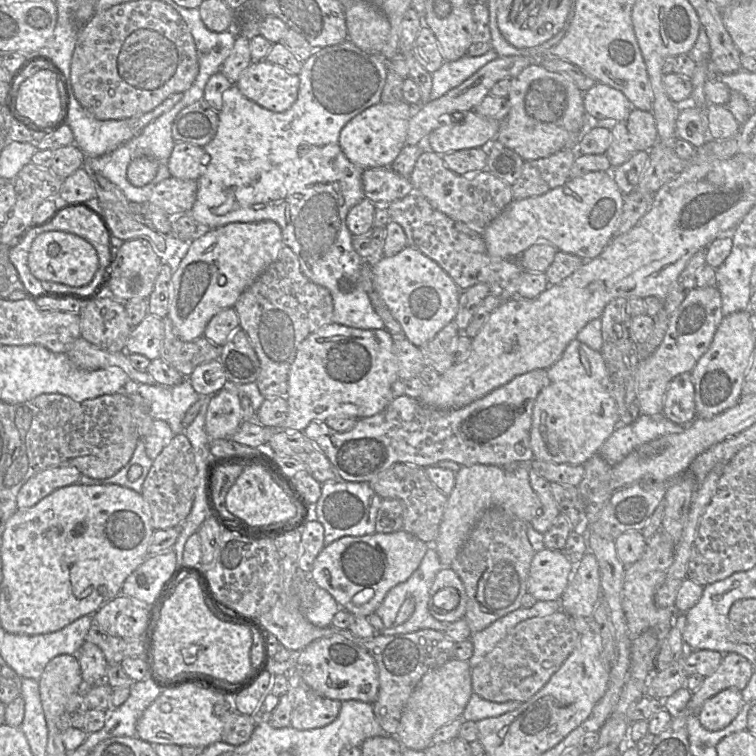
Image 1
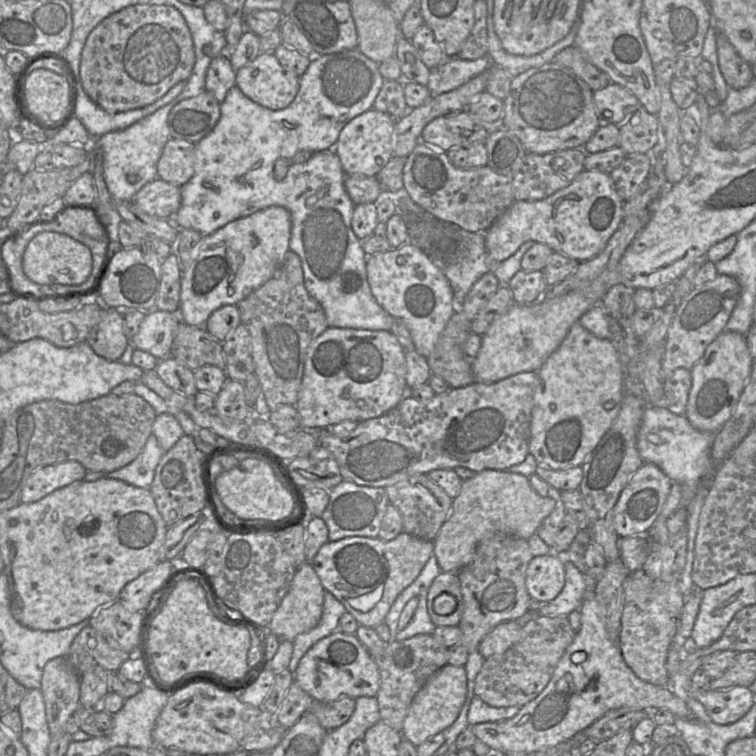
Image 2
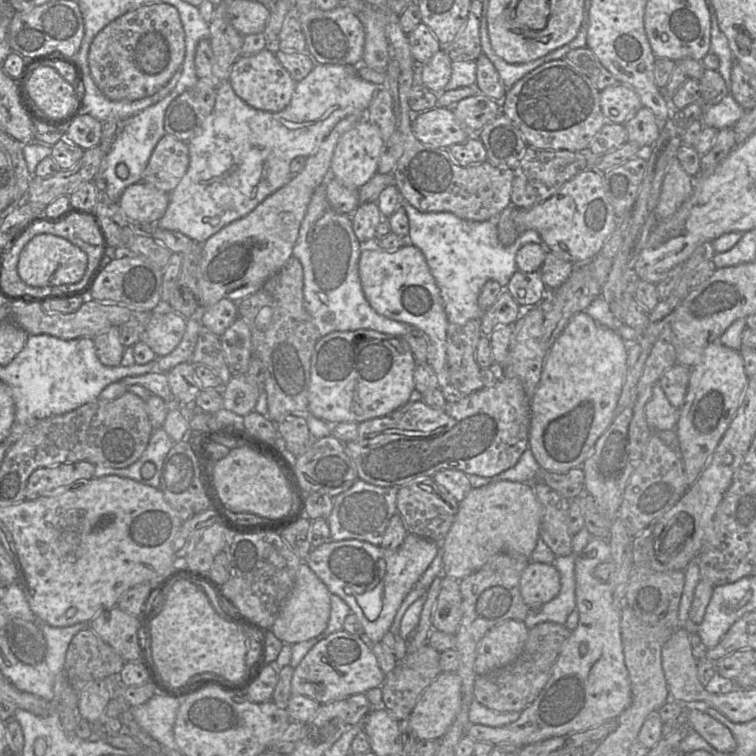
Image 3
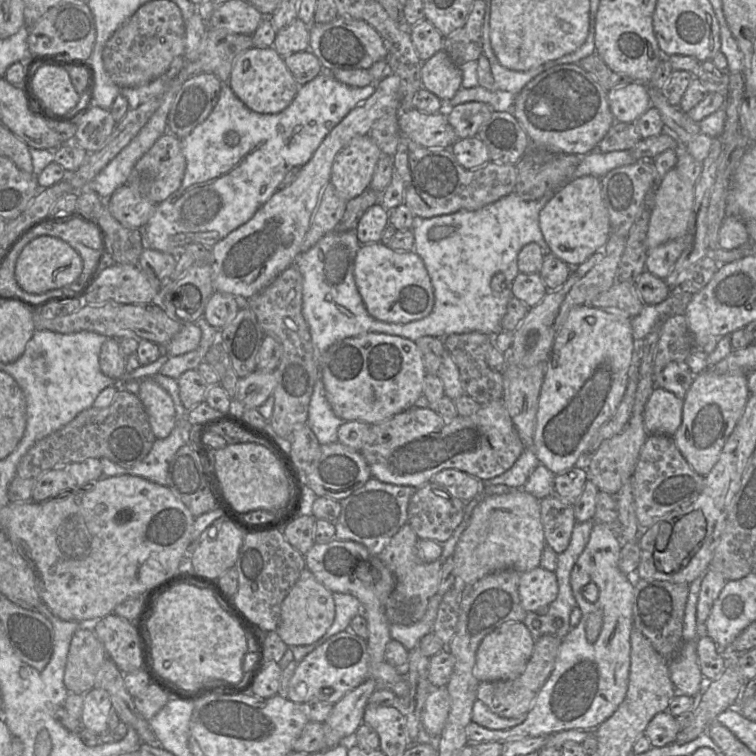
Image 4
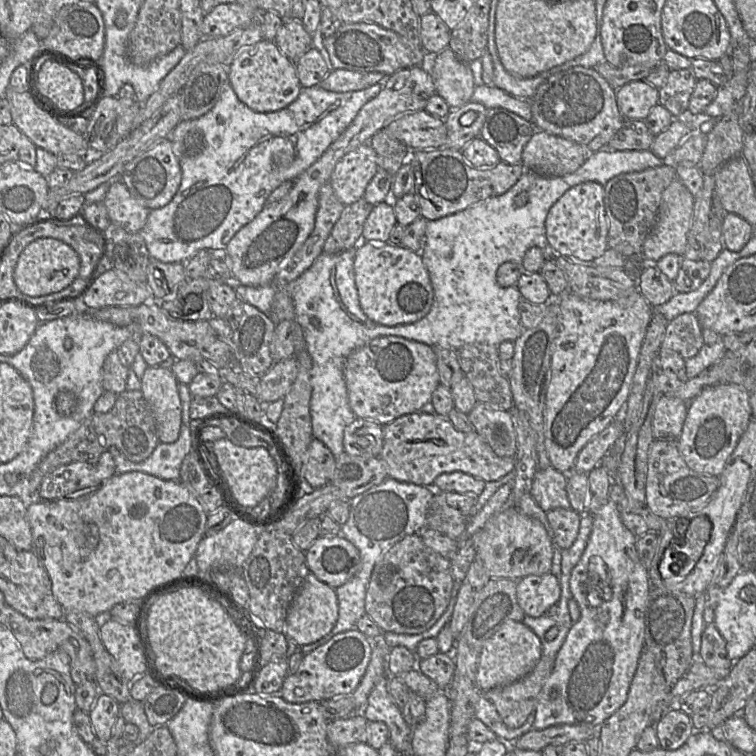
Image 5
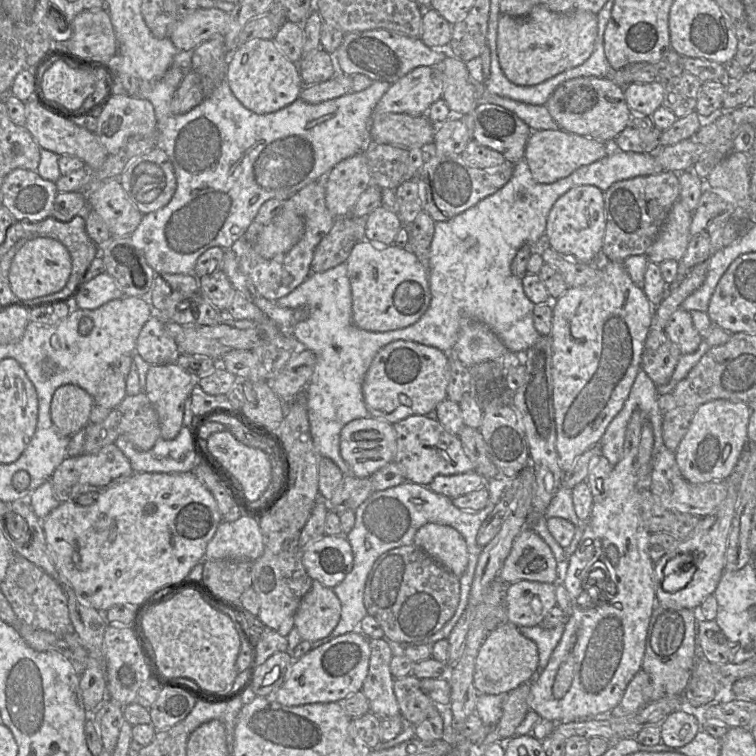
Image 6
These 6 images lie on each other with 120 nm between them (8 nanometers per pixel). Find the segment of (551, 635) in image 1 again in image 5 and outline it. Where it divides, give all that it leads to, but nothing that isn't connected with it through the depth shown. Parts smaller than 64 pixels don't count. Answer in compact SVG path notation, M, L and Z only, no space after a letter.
M541 655L534 669L523 678L482 691L482 695L494 704L507 727L521 727L530 713L535 712L538 695L554 668L555 660Z

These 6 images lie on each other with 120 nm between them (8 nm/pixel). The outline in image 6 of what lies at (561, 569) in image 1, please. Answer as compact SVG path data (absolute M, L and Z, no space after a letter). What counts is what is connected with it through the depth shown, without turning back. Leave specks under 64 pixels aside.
M520 580L508 585L506 592L507 620L520 626L541 625L544 617L556 605L556 584Z

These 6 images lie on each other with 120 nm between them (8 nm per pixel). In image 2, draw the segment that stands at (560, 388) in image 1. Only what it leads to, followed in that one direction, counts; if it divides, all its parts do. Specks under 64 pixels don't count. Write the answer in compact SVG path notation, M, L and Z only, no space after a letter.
M575 322L560 346L537 371L538 381L533 395L529 453L538 465L554 470L582 466L616 420L622 400L623 368L610 339L601 339Z

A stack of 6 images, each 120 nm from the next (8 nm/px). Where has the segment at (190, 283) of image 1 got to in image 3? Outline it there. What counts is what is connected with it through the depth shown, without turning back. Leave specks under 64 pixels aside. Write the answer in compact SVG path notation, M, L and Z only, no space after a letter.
M361 112L341 120L316 151L307 157L301 172L263 200L248 215L223 227L203 243L198 272L198 288L203 309L223 298L238 303L256 293L283 267L293 254L300 226L314 191L329 178L332 159L340 138L366 119L367 112Z

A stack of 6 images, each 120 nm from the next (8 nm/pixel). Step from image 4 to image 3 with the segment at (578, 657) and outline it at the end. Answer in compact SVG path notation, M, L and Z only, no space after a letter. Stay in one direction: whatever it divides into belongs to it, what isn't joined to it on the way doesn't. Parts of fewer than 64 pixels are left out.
M592 537L575 560L577 627L562 646L549 681L517 721L490 727L471 724L467 735L476 742L525 747L552 737L582 732L615 720L631 701L631 685L621 638L621 611L608 582L595 577L595 568L611 560L608 539Z

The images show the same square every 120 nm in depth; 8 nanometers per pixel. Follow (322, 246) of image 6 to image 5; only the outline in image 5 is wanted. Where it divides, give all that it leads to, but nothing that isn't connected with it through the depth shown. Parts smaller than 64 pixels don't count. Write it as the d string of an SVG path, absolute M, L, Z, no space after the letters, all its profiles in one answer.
M364 197L353 204L345 206L340 218L325 241L323 252L326 254L338 254L357 248L363 240L364 223L373 206Z

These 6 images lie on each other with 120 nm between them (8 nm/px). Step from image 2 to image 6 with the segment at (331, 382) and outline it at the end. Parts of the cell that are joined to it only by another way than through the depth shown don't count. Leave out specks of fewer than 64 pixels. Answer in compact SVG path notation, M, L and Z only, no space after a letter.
M396 340L373 358L362 383L369 416L392 425L411 416L427 415L447 398L449 353L413 341Z

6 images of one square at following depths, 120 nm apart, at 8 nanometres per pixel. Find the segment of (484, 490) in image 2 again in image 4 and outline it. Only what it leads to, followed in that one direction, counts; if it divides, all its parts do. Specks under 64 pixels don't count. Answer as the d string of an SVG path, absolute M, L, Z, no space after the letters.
M523 488L483 498L473 509L469 524L451 555L456 581L471 584L496 571L513 569L524 573L540 566L546 542L539 501Z

